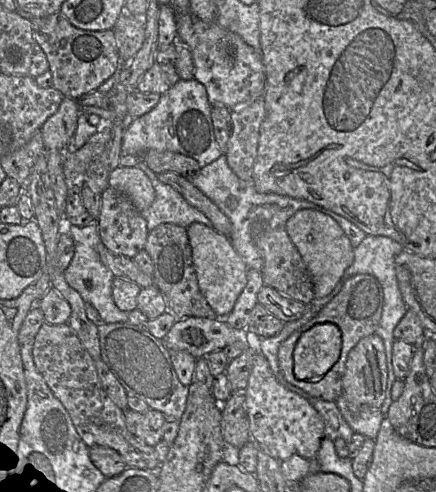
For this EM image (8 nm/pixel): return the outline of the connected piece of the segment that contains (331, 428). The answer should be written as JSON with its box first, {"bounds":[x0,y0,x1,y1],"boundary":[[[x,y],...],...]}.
{"bounds":[306,393,354,446],"boundary":[[[308,393],[306,400],[317,411],[323,421],[324,437],[331,441],[342,438],[348,446],[354,432],[342,417],[336,403],[312,397]]]}

